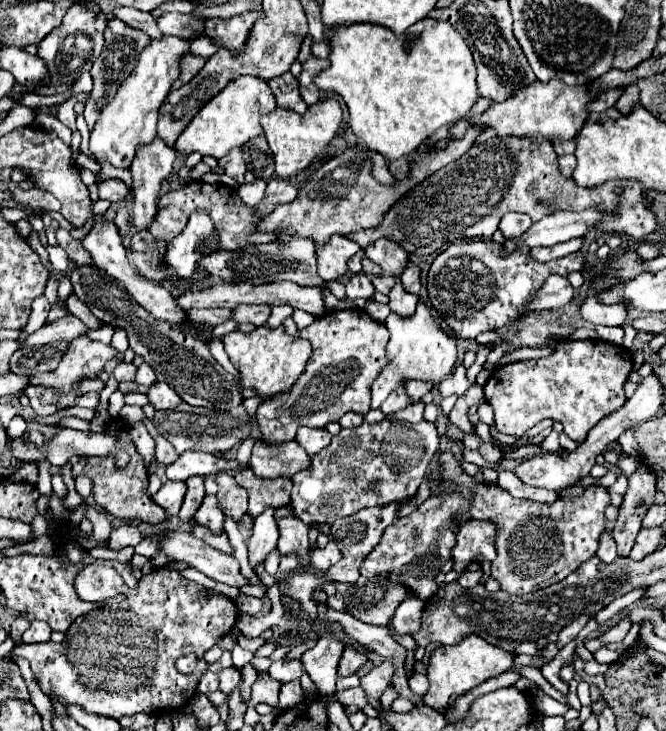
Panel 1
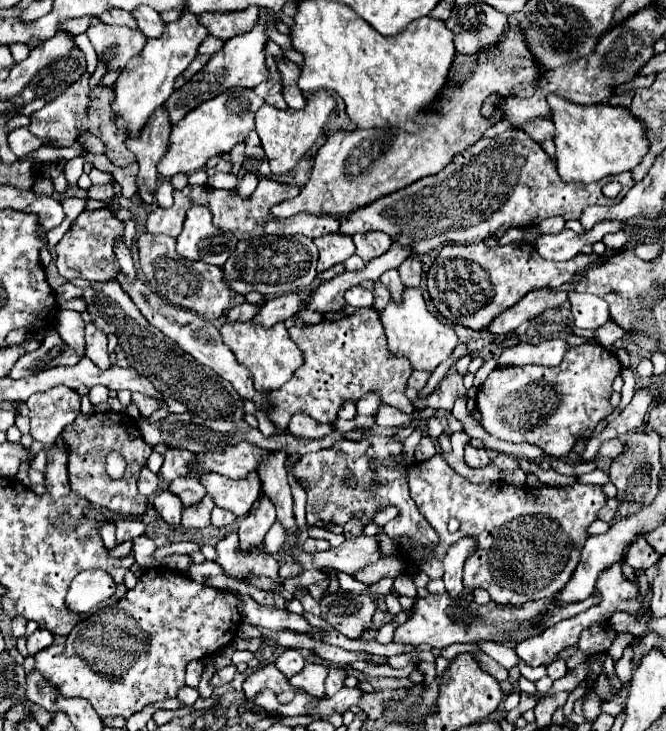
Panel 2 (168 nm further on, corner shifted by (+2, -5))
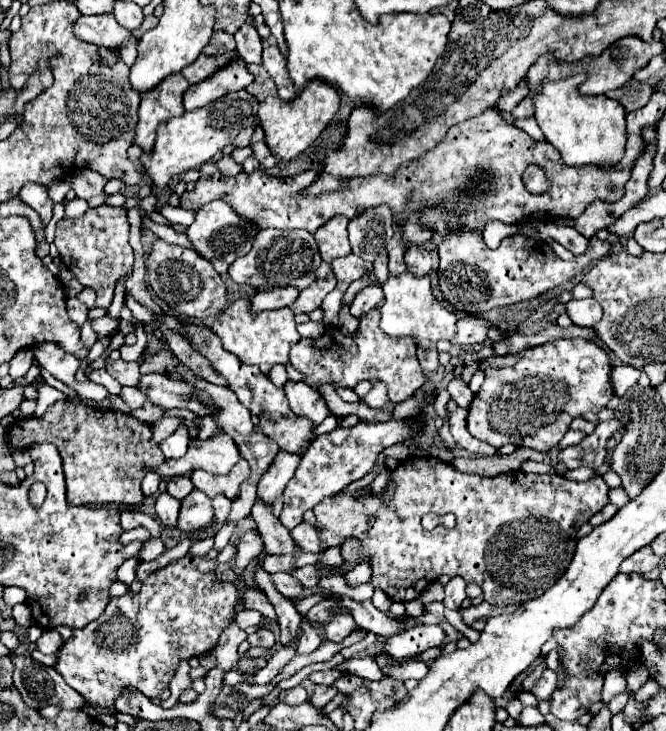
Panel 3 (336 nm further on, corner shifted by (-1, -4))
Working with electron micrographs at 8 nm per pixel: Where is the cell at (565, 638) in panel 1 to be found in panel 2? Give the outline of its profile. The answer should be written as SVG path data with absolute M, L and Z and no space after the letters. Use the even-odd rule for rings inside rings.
M556 659L554 663L548 665L548 675L550 675L552 679L560 679L560 677L564 677L566 671L568 671L568 667L566 667L566 661L564 661L564 659Z

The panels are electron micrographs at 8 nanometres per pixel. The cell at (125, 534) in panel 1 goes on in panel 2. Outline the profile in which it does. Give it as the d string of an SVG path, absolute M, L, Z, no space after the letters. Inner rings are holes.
M138 519L134 521L116 521L116 541L118 543L124 543L124 541L134 541L138 535L144 535L146 531L146 525Z

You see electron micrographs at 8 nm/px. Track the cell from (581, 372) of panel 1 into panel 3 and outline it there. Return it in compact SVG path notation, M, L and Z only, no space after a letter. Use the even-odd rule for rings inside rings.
M561 338L555 342L529 348L523 352L517 364L485 370L485 382L481 390L475 394L473 402L469 404L467 430L477 440L483 440L495 448L501 448L505 444L515 444L539 452L549 452L569 430L573 418L585 416L587 412L597 414L615 396L609 374L611 374L609 356L603 352L603 348L583 338Z

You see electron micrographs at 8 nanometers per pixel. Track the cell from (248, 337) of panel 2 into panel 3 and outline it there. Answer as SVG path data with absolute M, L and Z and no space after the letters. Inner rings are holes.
M245 298L231 302L211 324L211 330L221 338L223 348L233 352L243 364L255 364L267 374L275 364L289 362L289 350L293 344L301 340L299 332L295 330L293 310L279 308L279 310L265 310L259 314L251 312L251 302Z

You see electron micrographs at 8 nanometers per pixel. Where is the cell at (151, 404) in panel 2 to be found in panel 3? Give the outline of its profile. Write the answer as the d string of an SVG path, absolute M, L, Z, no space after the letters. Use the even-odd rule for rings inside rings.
M123 388L121 390L121 394L119 394L119 398L123 400L123 402L127 402L129 404L129 408L141 408L143 404L145 404L145 400L147 400L147 396L143 394L143 392L139 392L137 388Z

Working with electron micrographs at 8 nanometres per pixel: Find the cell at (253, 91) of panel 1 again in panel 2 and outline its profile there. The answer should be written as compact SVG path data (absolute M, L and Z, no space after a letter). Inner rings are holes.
M236 89L226 91L208 103L202 103L196 107L196 111L190 111L184 121L176 123L172 127L170 135L170 151L164 155L158 163L158 171L162 177L170 179L176 173L194 173L198 169L206 167L206 161L210 157L218 157L218 153L232 151L234 145L244 143L248 133L254 129L254 113L264 105L264 99L258 97L252 89Z

